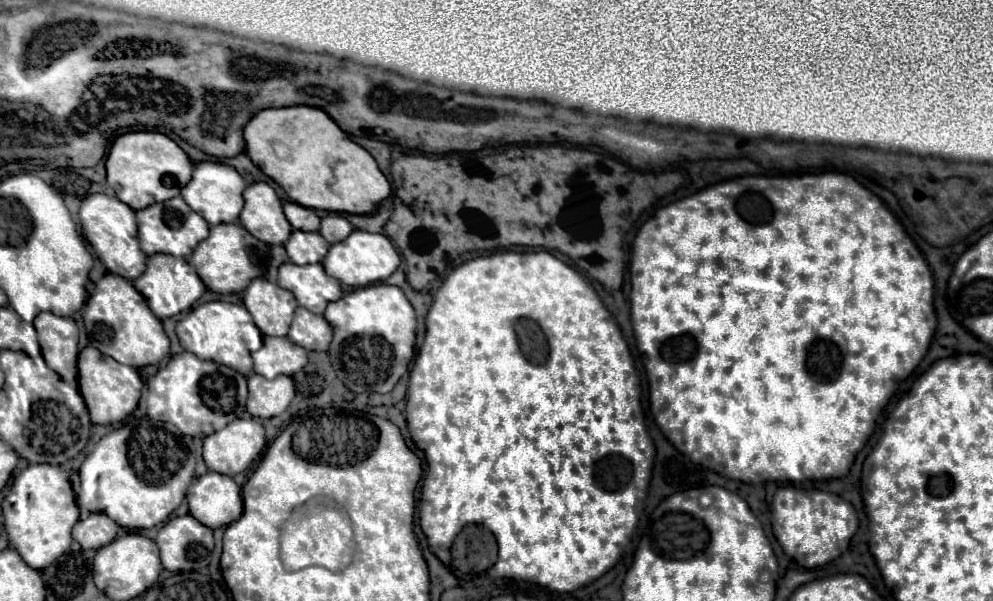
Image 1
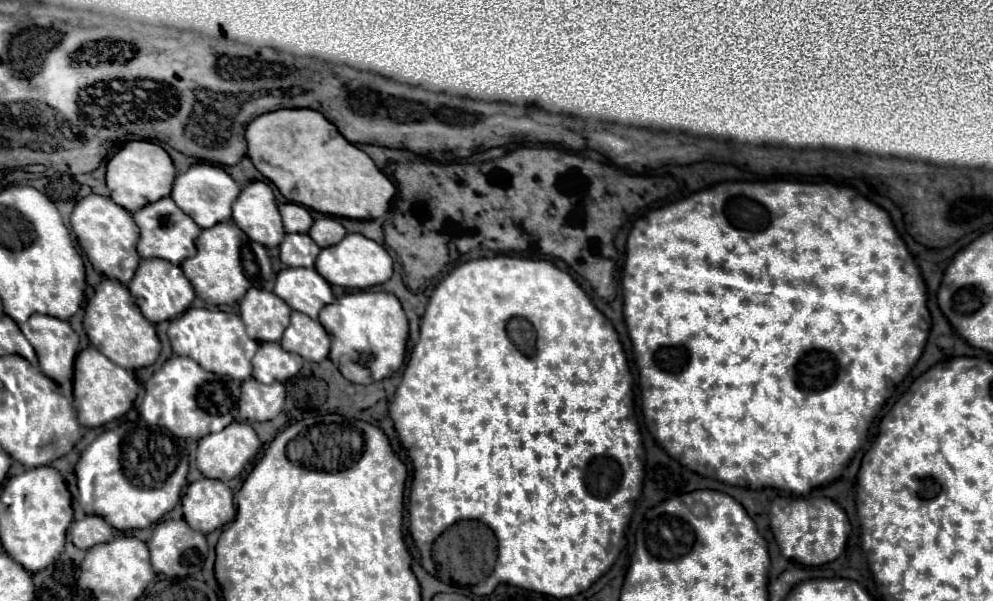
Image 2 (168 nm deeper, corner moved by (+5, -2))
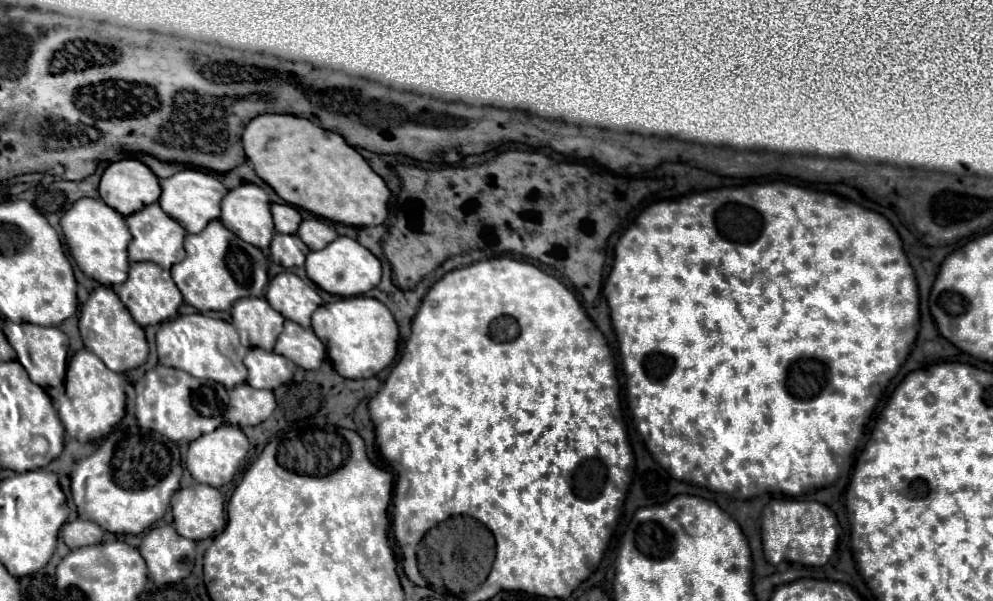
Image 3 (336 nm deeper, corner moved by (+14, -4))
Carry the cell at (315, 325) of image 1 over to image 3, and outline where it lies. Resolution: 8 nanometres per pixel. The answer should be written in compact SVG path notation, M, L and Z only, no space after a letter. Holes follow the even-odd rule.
M287 319L283 333L277 337L275 353L291 359L297 367L319 369L325 359L325 345L317 339L313 329L305 329Z

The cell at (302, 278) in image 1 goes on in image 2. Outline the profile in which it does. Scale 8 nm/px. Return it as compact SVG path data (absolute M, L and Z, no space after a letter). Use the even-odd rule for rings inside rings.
M282 269L276 277L274 293L286 301L294 311L306 313L312 319L318 319L318 313L324 305L334 301L330 283L316 269Z

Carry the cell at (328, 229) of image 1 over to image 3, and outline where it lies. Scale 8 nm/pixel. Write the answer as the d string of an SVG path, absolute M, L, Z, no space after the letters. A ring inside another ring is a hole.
M307 219L299 225L297 235L301 237L301 241L305 241L305 245L315 251L315 249L323 249L325 245L329 245L329 241L337 239L337 231L321 221L321 219Z

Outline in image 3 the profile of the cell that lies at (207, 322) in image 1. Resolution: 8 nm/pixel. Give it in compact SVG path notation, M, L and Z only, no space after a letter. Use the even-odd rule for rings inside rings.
M201 313L179 315L171 321L161 323L161 327L157 331L159 363L165 367L175 367L175 369L187 371L189 375L199 377L199 379L217 381L217 383L225 385L225 389L233 389L235 385L245 383L247 369L235 353L231 335L235 335L235 329L231 323L227 323L223 319L205 317Z

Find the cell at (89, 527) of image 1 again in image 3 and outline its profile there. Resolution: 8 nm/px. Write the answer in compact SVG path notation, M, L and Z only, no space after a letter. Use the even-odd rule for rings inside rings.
M75 519L71 523L65 523L61 529L61 537L69 549L101 543L103 535L105 531L97 523L85 521L85 519Z

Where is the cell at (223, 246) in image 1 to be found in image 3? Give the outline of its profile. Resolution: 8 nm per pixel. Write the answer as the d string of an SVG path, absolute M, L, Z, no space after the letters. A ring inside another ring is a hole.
M211 221L201 233L185 237L187 257L181 263L171 267L173 281L179 287L179 291L183 293L185 303L193 305L201 313L205 313L205 311L227 311L227 309L231 309L231 305L237 299L253 295L249 291L249 287L243 287L235 279L235 275L231 273L231 269L227 265L227 251L229 251L231 239L235 239L233 233L229 229L225 229L225 225L221 221Z

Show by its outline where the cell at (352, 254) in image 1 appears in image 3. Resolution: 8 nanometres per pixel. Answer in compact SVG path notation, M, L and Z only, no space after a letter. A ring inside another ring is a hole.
M337 237L325 249L311 251L305 261L305 271L307 271L307 277L317 287L321 287L327 293L341 295L341 297L353 297L353 295L367 293L381 281L379 259L351 237Z

